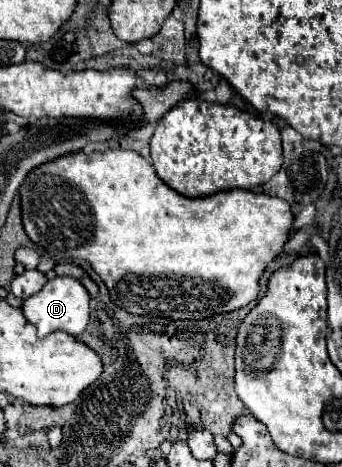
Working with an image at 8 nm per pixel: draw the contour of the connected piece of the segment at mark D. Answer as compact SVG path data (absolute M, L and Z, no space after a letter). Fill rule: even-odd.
M56 277L54 281L48 281L40 293L28 297L22 307L26 319L38 329L40 337L46 337L54 331L66 331L72 335L80 335L88 321L90 321L90 295L80 285L80 281L72 277Z

